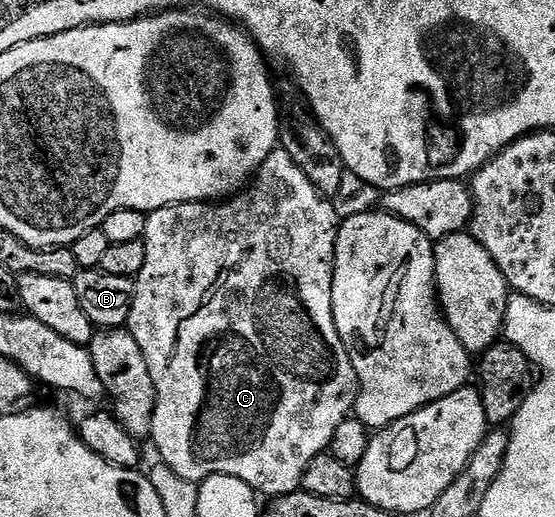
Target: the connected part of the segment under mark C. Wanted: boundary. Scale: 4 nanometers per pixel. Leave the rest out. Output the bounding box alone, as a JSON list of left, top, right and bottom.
[126,149,360,496]

